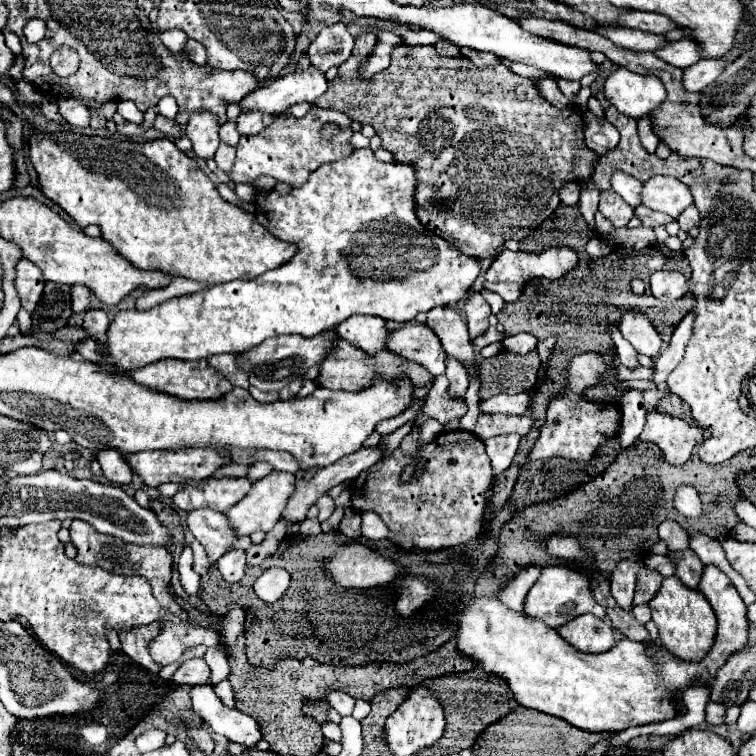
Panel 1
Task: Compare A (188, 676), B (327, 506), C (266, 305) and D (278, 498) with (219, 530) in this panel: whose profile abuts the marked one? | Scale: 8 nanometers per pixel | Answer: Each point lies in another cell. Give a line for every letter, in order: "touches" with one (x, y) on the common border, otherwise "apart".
A: apart
B: apart
C: apart
D: touches (231, 524)

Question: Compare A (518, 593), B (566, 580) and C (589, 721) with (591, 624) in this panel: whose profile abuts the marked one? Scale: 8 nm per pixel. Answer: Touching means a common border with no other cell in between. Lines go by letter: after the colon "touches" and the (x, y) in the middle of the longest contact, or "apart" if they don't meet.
A: apart
B: touches (580, 615)
C: touches (581, 651)

